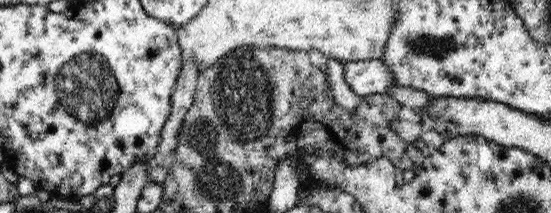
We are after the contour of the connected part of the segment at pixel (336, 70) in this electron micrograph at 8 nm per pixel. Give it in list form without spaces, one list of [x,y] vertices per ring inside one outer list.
[[[327,58],[326,73],[328,75],[328,83],[334,101],[340,107],[343,107],[348,113],[360,105],[361,96],[352,89],[352,87],[345,81],[345,64],[341,60],[335,58]]]

